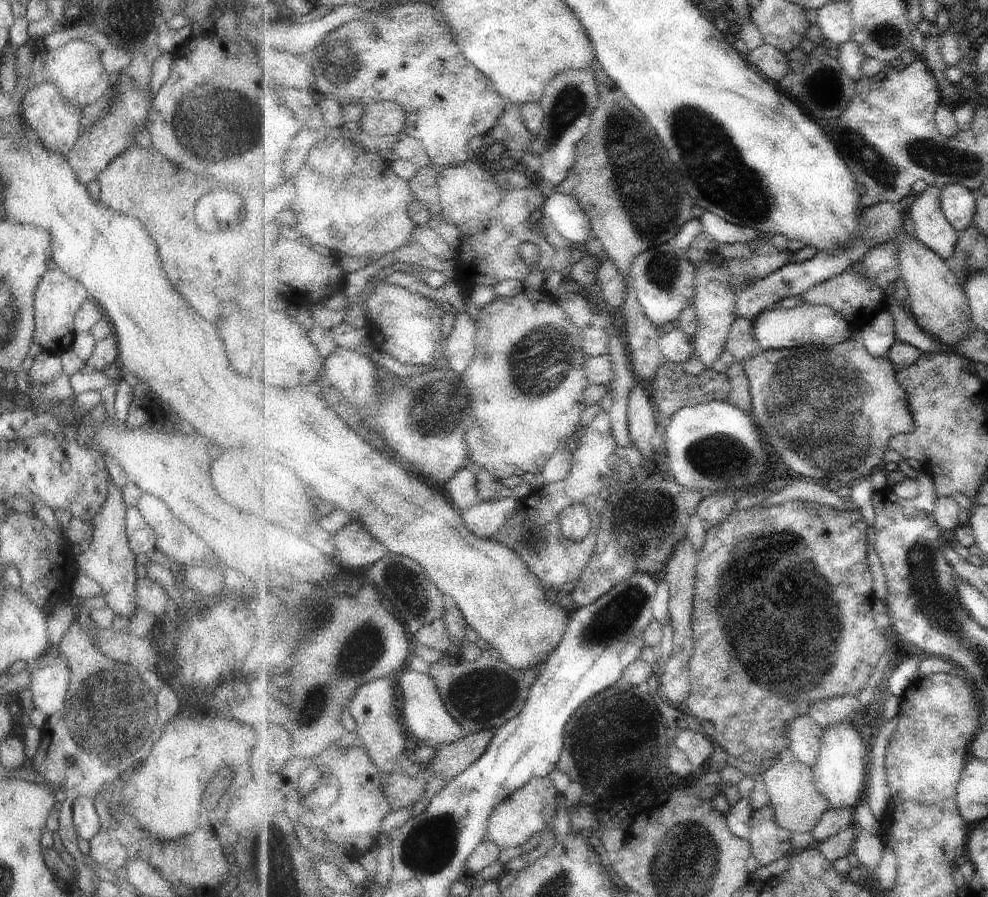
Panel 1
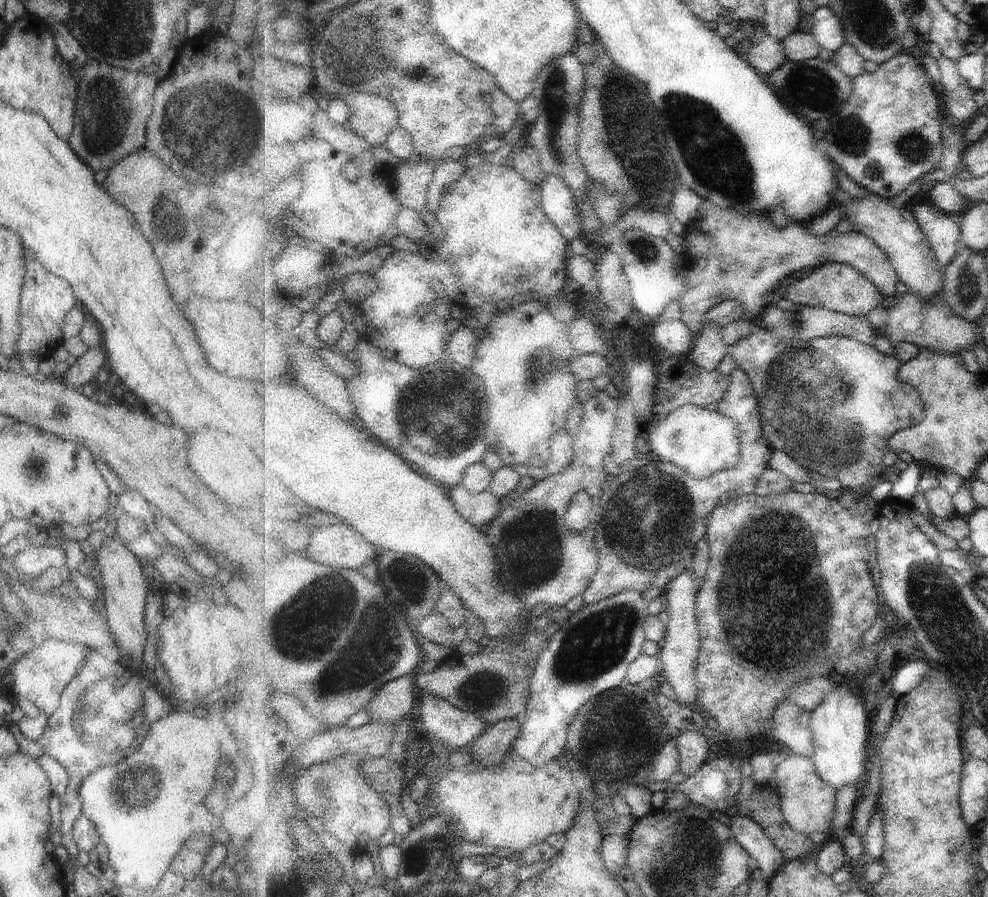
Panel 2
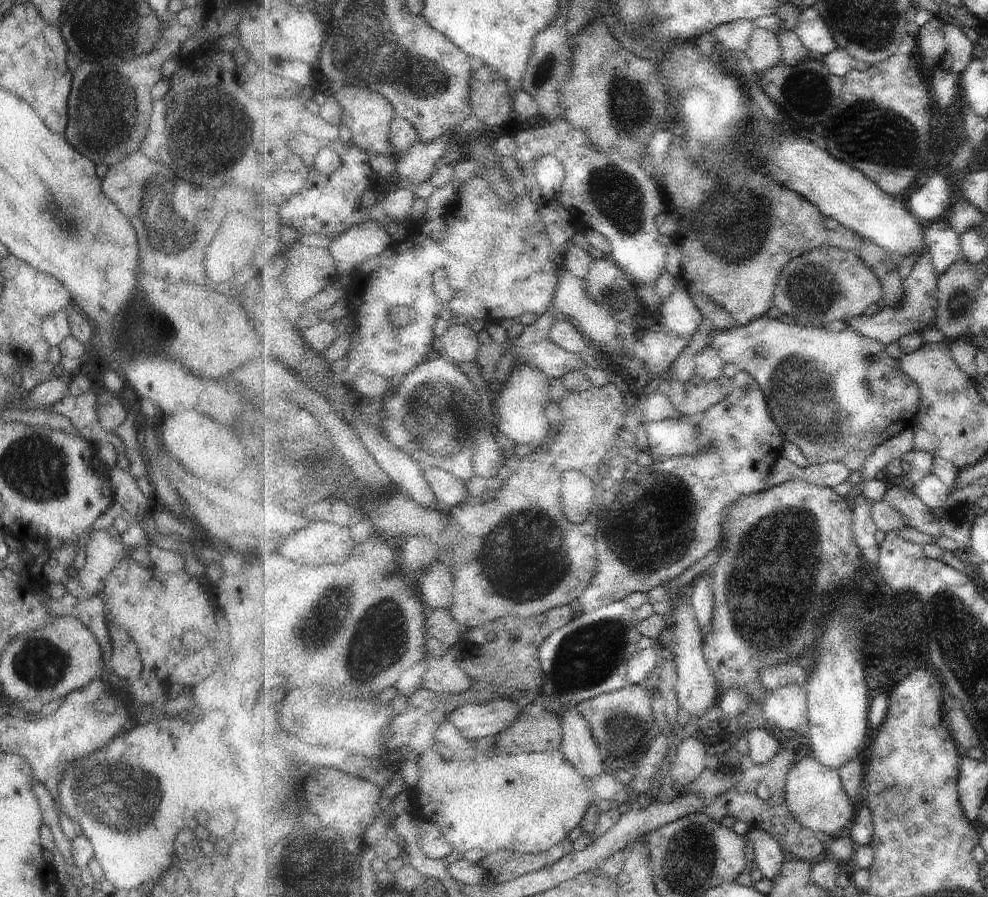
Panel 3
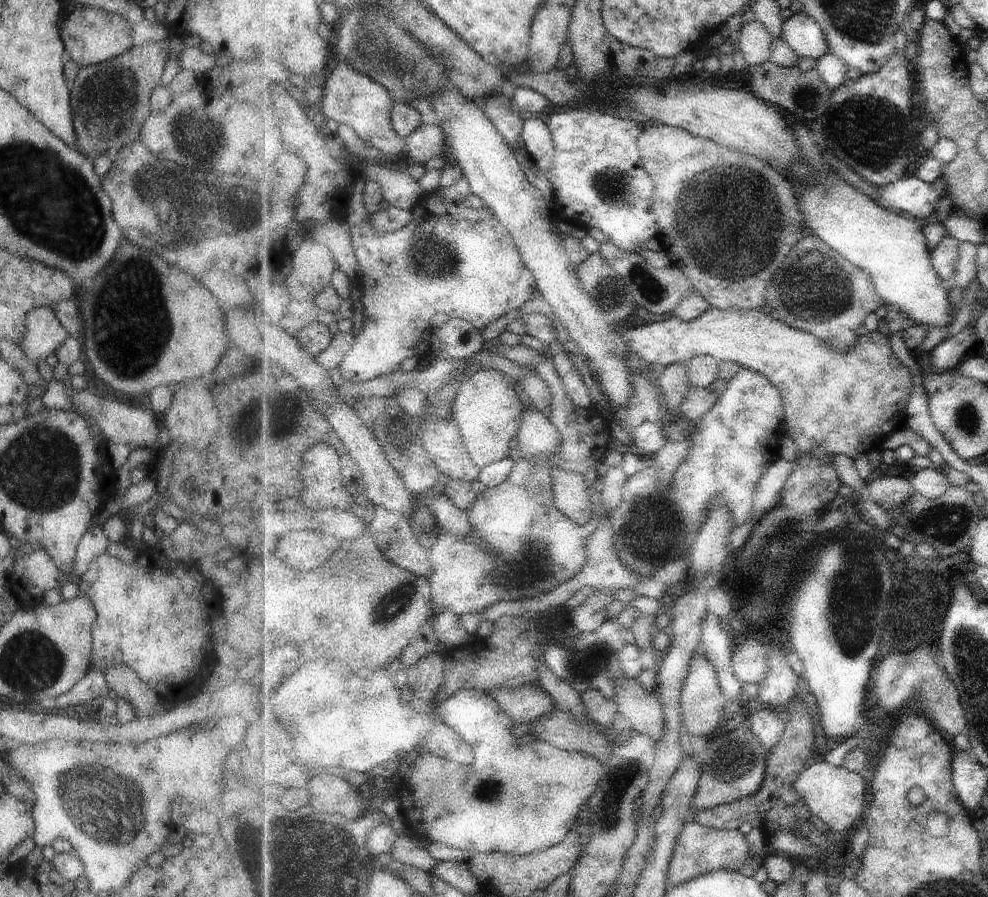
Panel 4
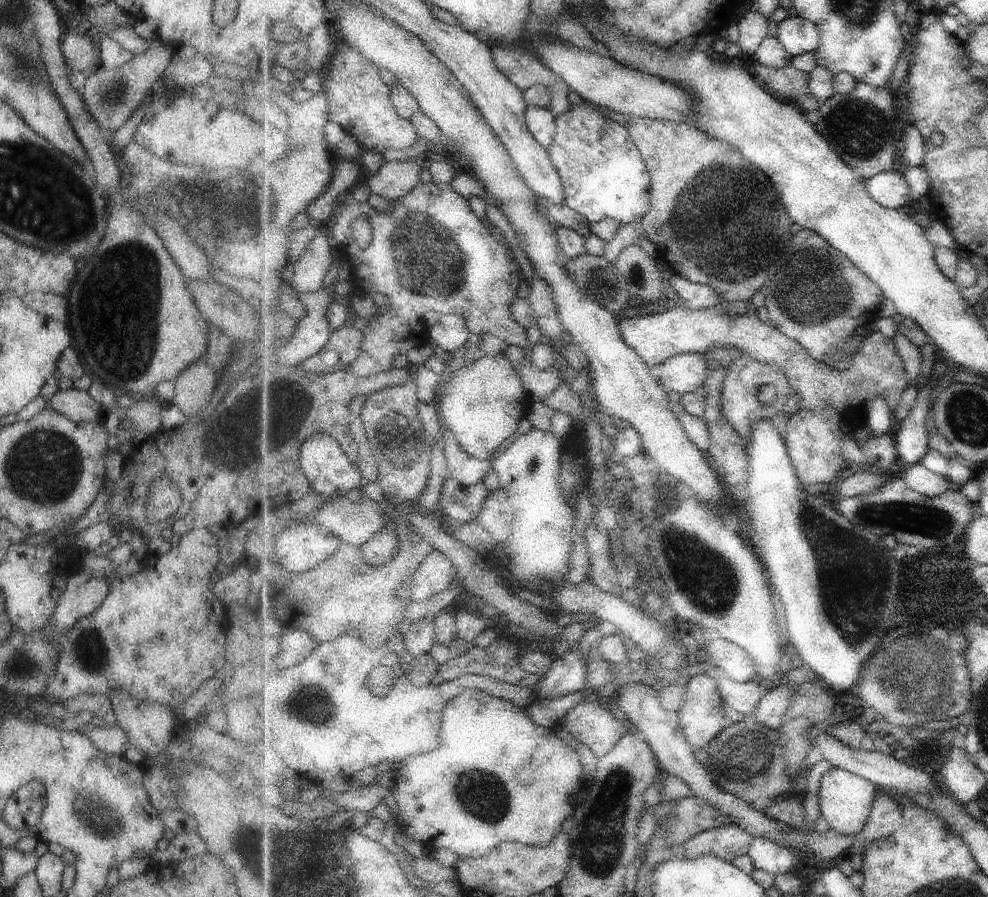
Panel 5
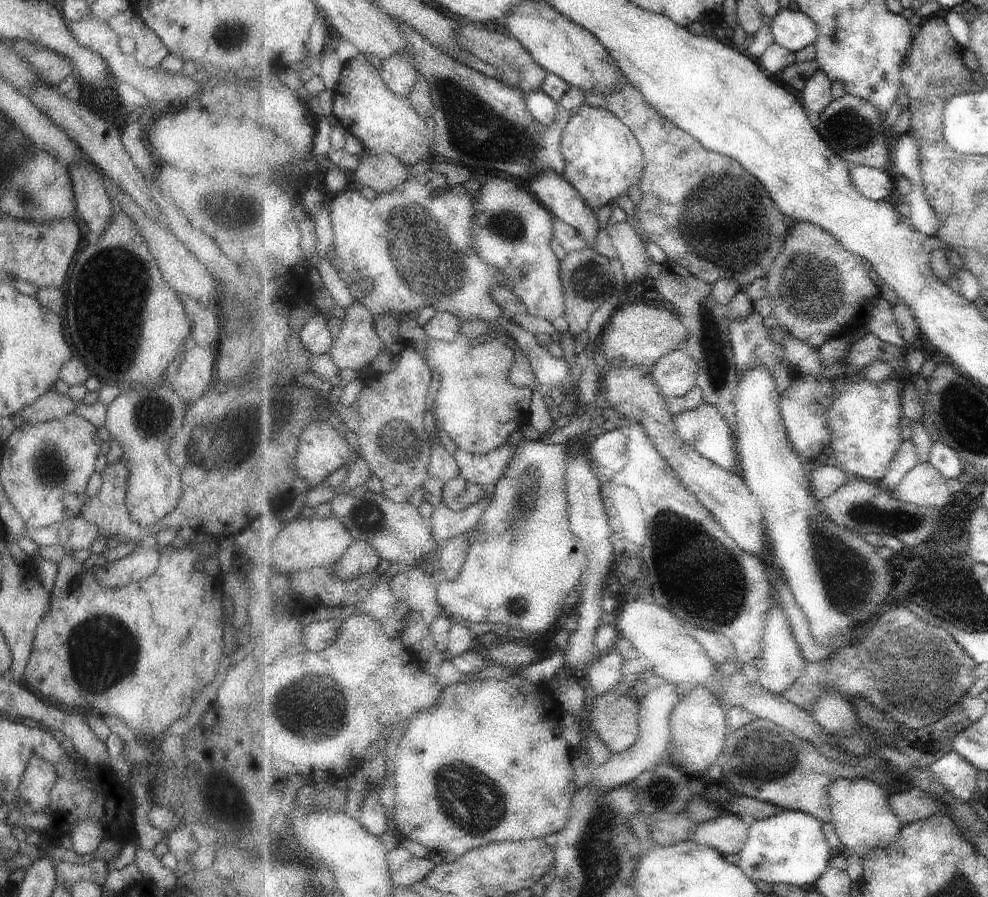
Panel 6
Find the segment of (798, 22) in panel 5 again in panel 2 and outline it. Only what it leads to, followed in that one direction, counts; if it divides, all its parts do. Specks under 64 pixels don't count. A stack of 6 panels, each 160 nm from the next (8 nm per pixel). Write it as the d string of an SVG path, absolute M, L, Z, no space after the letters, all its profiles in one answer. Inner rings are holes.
M816 7L811 19L813 26L810 33L817 37L822 48L834 53L847 42L841 17L831 7Z

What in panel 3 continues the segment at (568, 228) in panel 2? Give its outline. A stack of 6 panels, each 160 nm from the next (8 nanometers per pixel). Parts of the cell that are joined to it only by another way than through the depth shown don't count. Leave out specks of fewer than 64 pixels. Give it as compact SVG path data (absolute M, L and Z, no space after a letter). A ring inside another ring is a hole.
M543 155L535 160L535 177L544 201L559 198L565 184L565 166L552 155Z

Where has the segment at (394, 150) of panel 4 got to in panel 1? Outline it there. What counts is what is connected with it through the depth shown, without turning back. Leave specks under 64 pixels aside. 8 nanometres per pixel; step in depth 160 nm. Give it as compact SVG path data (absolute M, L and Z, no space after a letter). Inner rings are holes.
M373 102L359 119L361 132L372 136L395 136L407 127L407 114L399 104Z

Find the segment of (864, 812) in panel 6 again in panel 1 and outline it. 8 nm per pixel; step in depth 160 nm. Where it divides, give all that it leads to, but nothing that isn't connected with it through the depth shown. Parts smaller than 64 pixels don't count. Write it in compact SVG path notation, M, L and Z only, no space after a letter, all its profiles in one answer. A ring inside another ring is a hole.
M784 760L777 761L770 769L758 776L767 784L767 792L769 792L770 806L773 807L777 823L783 828L791 830L795 833L811 833L820 823L825 812L829 810L829 798L825 796L820 789L817 788L816 777L814 771L807 764L793 760L785 762Z

